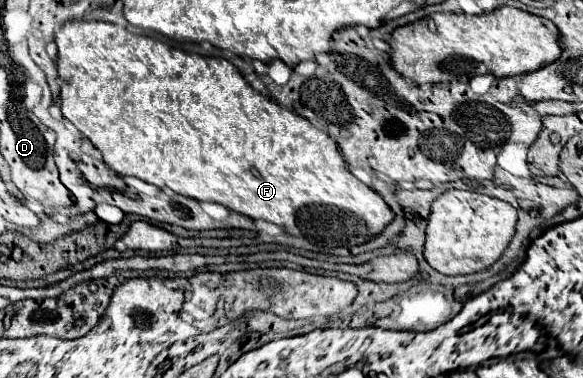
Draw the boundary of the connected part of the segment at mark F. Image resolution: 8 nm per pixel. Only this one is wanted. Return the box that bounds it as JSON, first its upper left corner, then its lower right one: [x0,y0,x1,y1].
[56,21,394,247]

